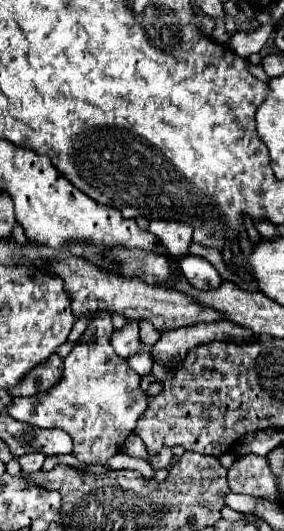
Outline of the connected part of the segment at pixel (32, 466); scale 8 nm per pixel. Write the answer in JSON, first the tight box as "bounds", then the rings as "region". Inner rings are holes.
{"bounds":[17,454,45,474],"region":[[[27,454],[27,456],[17,458],[17,462],[21,464],[21,472],[23,472],[23,474],[39,472],[41,466],[43,466],[43,460],[45,460],[43,454]]]}

